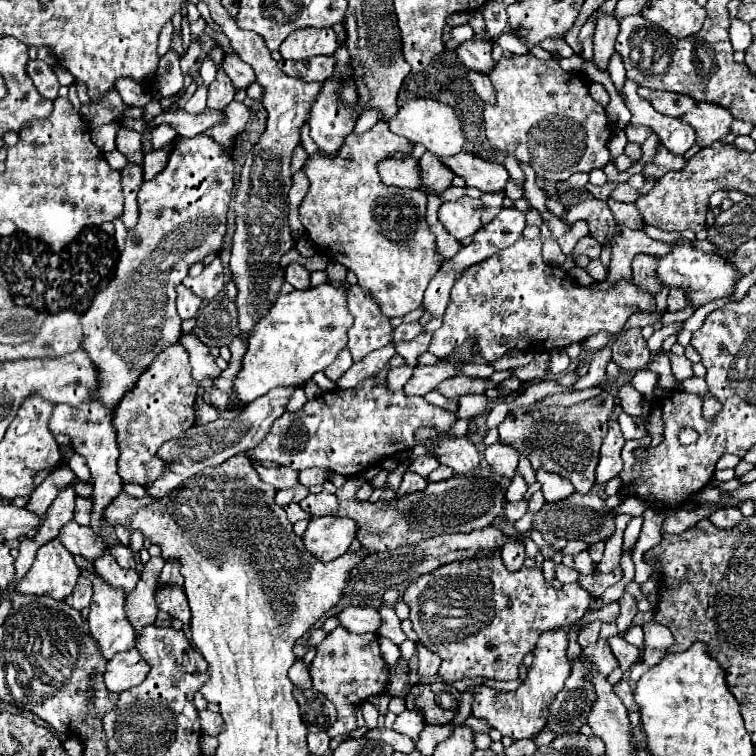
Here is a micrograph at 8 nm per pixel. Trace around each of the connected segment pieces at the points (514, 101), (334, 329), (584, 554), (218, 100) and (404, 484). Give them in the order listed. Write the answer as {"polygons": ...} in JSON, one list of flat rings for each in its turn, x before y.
{"polygons":[[[513,55,511,59,501,57,489,77,497,91,497,105,485,105,483,119,487,139,493,149,531,165,535,173,547,181,567,181,573,173,589,173,607,165,607,141,611,137,611,125,605,109,589,95,589,87,579,73,563,71,557,61,541,61,533,55]],[[331,283,279,297,251,331,243,365,233,379,231,393,247,405,273,387,303,387,317,371,329,367,347,345,347,331,353,325,353,315,349,315,345,307,345,297,347,289]],[[587,549,581,551,579,555,575,555,575,567,577,567,577,571,579,571,581,575,589,575,589,573,595,571,595,563,591,561]],[[217,71,215,81,209,85,209,95,207,95,207,107,209,109,223,109,233,101,235,87,229,83,229,77,223,71]],[[405,471,403,481,401,481,401,487,397,489,397,495,409,495,413,491,423,491,425,487,427,487,427,481,421,475,411,473,411,471]]]}

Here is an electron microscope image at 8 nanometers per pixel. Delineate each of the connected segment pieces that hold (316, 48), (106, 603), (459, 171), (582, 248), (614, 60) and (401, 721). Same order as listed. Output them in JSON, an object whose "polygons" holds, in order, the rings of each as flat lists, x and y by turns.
{"polygons":[[[301,29,293,31,279,47,283,59,309,59,315,55,333,55,337,49,333,29]],[[83,571,83,575,87,575,93,581,93,597,91,597,91,613,89,613,89,633,95,639,101,655,109,661,115,653,121,651,129,651,135,647,135,631,133,625,129,623,127,615,125,615,125,593,121,589,113,589,109,587,99,575]],[[457,153,453,157,441,159,455,175,465,179,465,185,479,189,481,193,499,193,509,181,509,173,499,163,485,161,473,153]],[[587,235,587,237,583,237,583,239,575,245,573,257,575,257,575,255,587,255,587,257,591,257,591,259,599,259,599,255,601,255,601,243,597,243,591,235]],[[617,53,611,57,611,61,609,61,609,75,611,75,611,81,613,81,613,85,615,85,615,91,617,91,617,95,623,99,623,95,621,95,621,85,625,83,625,69,623,69,623,65,621,65,621,59,617,57]],[[403,711,401,715,397,715,395,723,393,723,393,729,399,731,399,733,405,733,409,737,413,737,415,741,419,739,419,733,423,731,425,723,423,723,423,717,419,711]]]}

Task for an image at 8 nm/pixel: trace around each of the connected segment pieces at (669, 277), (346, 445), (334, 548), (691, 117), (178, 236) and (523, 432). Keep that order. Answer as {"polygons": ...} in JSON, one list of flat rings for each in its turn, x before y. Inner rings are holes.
{"polygons":[[[679,239,673,253,659,257,659,269,657,275,661,283,667,283,669,287,681,287,687,293,687,299,691,305,705,305,713,299,721,299,733,293,737,279,737,269,721,255,717,253,703,253,689,245,687,239]],[[375,375,363,379,357,389,347,389,345,395,341,395,339,399,333,401,331,397,335,397,335,393,325,393,325,395,313,399,313,401,307,401,301,411,283,413,273,423,273,427,269,429,265,439,253,449,253,457,259,459,259,461,275,461,277,465,293,467,295,471,303,471,303,469,309,469,309,467,323,467,331,473,351,477,355,473,365,471,367,467,381,463,381,459,385,459,385,457,391,457,391,455,401,453,401,451,409,451,415,445,425,445,427,455,437,457,441,465,451,467,459,475,471,473,473,469,479,467,479,451,467,435,441,439,443,433,447,433,447,429,451,429,453,423,457,421,457,413,453,413,453,411,435,407,435,405,427,403,423,397,411,397,411,395,405,395,403,391,389,391,385,387,385,381,381,383],[419,427,433,427,435,435,431,439,417,441,415,433,417,433]],[[319,517,311,519,303,543,305,549,311,551,321,561,333,561,343,555,351,541,357,537,357,523,353,519,341,517]],[[697,103,689,115,681,115,681,121,689,123,697,131,697,145,711,147,715,141,719,141,723,135,729,133,729,125,733,123,733,117,727,109,713,105,713,103]],[[197,135,193,139,177,139,177,147,169,157,167,167,155,175,151,181,145,181,139,189,137,203,139,203,139,221,133,229,127,231,125,249,119,257,117,271,113,279,105,279,101,287,97,289,97,295,93,299,91,309,81,315,81,327,83,327,83,343,81,349,87,351,89,359,93,361,93,367,97,367,97,379,99,379,99,391,93,395,91,405,69,405,69,403,57,403,53,409,53,417,49,419,49,431,51,433,63,433,71,437,73,449,85,457,91,475,93,475,93,513,91,513,91,527,99,533,99,527,103,523,101,513,105,507,117,497,123,489,123,481,117,473,117,459,119,459,119,447,115,441,115,427,113,427,113,407,121,401,121,395,125,391,131,391,137,385,139,375,147,371,149,363,169,345,177,343,181,337,181,317,176,309,176,287,187,277,189,267,197,261,203,261,209,253,219,253,223,237,225,237,225,213,231,199,233,189,233,169,235,163,221,145,217,145,207,135],[149,299,159,299,159,307,147,307]],[[603,391,593,399,581,401,573,407,521,407,507,415,499,425,501,443,515,447,521,455,529,457,535,469,545,469,569,479,577,493,589,493,593,489,595,467,599,459,601,439,607,433,607,419,613,409,613,395]]]}

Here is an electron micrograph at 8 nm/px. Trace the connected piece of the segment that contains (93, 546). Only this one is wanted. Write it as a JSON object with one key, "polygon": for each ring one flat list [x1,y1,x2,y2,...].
{"polygon":[[69,521,59,531,59,539,71,555,83,557,91,563,105,553,105,541,91,527,81,527,75,521]]}

